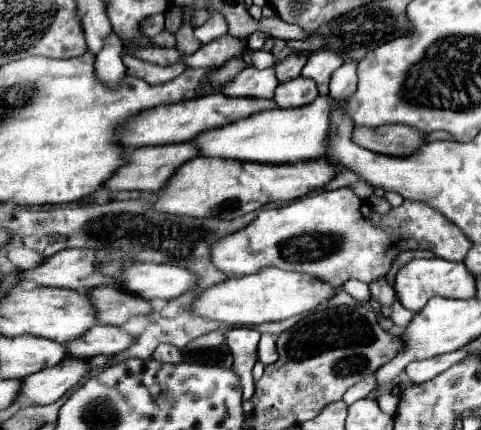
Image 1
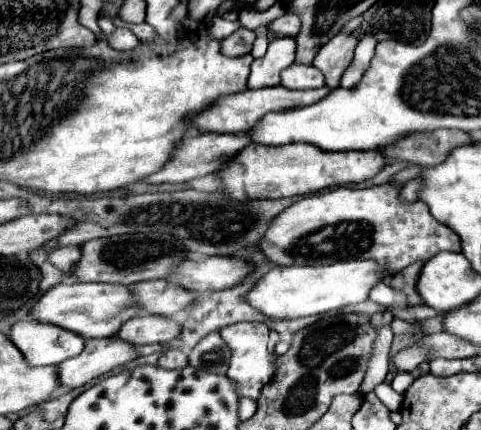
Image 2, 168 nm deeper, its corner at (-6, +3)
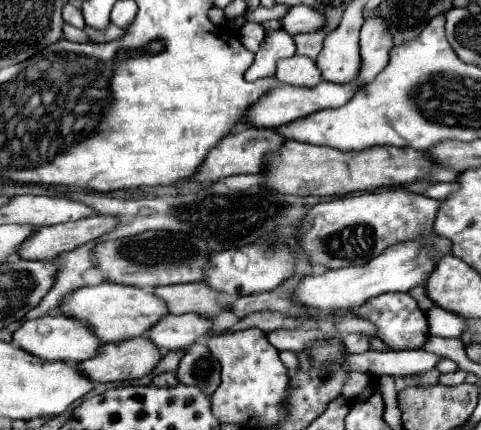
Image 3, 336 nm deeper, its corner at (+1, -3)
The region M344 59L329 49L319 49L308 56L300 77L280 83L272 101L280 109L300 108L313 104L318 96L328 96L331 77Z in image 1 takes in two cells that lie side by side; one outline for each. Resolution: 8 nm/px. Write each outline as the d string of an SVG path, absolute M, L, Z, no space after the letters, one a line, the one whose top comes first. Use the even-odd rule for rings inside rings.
M321 48L308 56L301 76L315 81L319 96L328 96L331 77L342 65L344 59L337 53Z
M300 76L277 85L272 101L275 101L280 109L291 109L313 104L318 96L319 92L315 81Z

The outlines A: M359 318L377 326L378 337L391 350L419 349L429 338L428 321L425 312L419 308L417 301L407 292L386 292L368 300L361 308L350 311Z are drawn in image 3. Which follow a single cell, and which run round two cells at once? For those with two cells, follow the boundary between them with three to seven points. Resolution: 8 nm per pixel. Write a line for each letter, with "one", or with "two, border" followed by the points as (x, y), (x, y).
A: one

